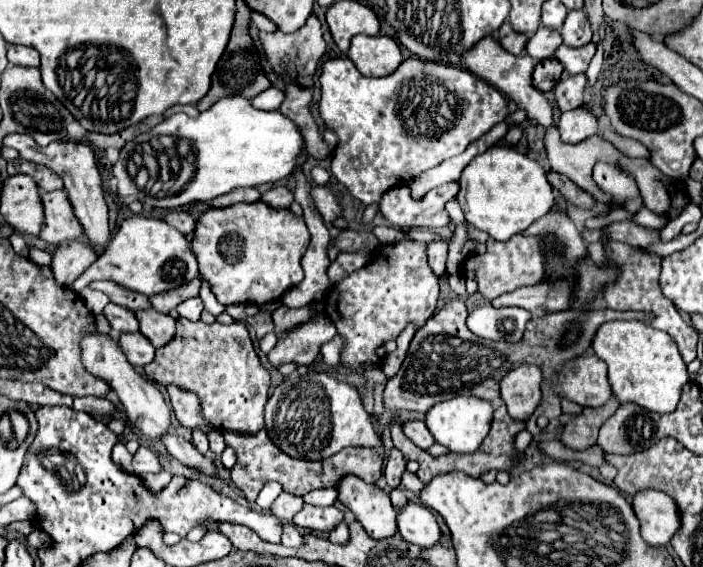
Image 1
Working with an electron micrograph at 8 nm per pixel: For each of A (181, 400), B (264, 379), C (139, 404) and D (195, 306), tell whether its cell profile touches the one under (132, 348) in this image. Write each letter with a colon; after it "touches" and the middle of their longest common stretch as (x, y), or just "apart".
A: apart
B: touches (151, 360)
C: touches (126, 355)
D: apart

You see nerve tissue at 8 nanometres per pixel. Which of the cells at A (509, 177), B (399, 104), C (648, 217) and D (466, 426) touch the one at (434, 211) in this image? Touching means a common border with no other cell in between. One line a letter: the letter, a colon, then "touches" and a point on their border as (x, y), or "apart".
A: touches (459, 187)
B: touches (391, 188)
C: apart
D: apart

